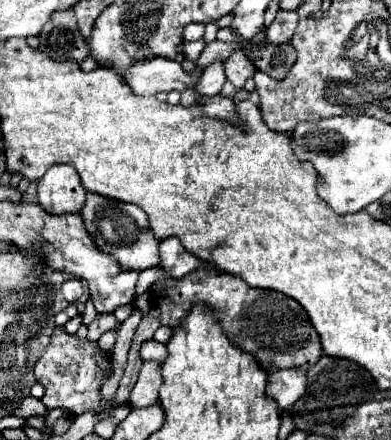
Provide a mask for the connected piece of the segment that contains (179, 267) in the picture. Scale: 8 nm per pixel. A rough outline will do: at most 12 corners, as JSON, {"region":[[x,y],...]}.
{"region":[[177,238],[161,242],[161,268],[181,276],[205,262],[189,254]]}

